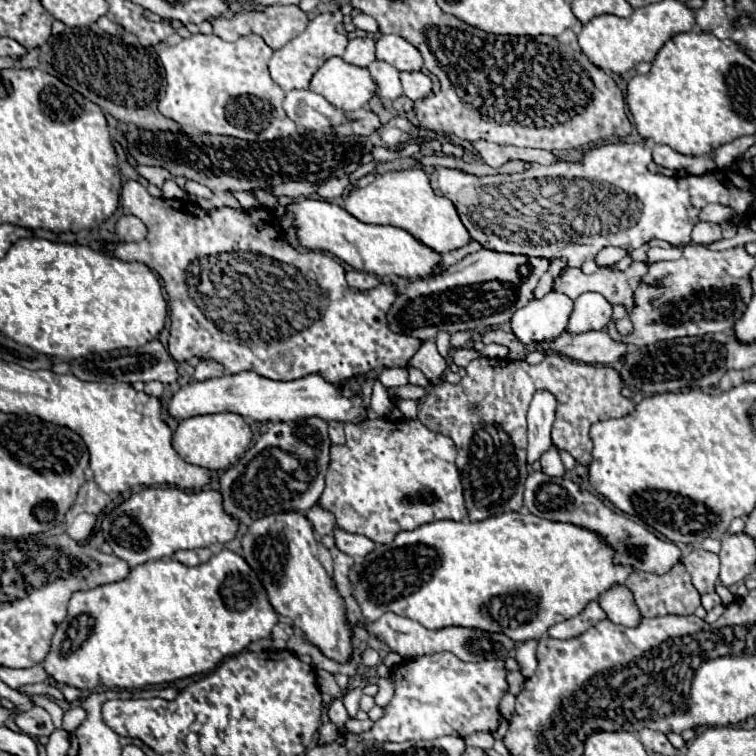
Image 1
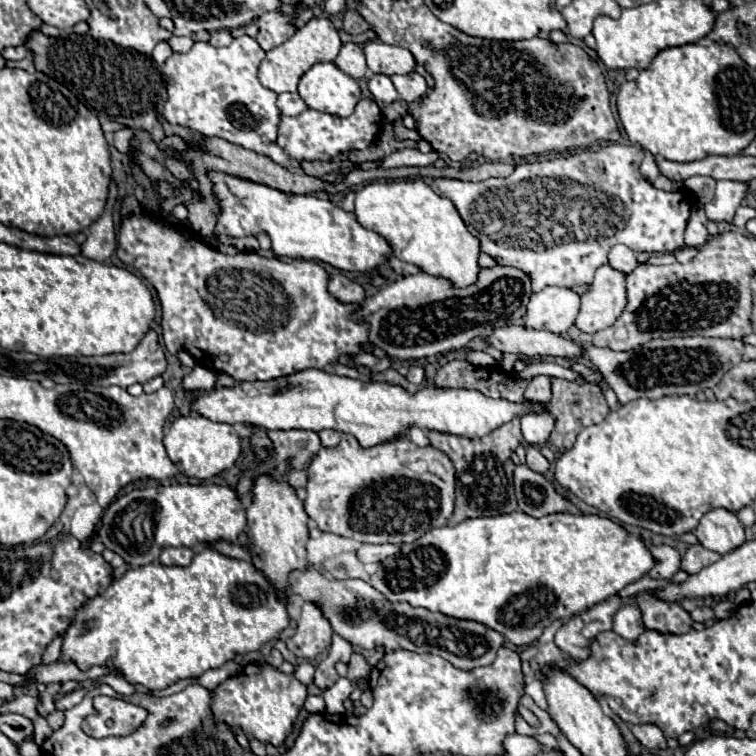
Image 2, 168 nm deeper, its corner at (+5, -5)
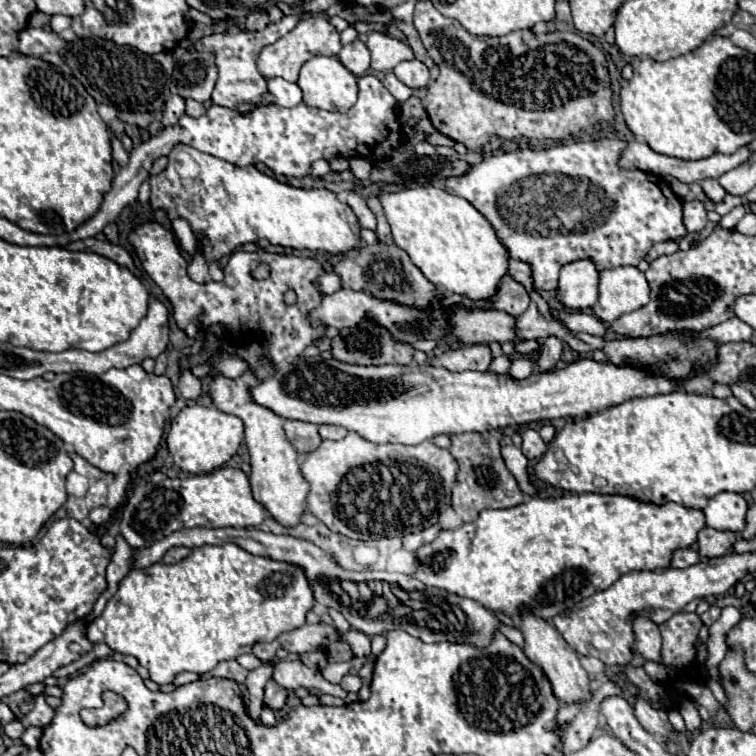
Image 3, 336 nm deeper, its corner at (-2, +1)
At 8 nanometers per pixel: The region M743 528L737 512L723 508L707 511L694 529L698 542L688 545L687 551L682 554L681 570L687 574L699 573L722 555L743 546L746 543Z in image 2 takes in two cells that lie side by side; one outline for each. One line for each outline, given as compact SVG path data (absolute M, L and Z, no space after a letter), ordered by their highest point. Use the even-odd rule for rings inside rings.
M715 508L703 515L694 533L699 544L722 556L746 543L743 528L737 512Z
M697 542L695 545L688 545L687 551L682 554L681 570L687 574L699 573L707 565L715 563L721 558L721 554L716 551L707 550Z

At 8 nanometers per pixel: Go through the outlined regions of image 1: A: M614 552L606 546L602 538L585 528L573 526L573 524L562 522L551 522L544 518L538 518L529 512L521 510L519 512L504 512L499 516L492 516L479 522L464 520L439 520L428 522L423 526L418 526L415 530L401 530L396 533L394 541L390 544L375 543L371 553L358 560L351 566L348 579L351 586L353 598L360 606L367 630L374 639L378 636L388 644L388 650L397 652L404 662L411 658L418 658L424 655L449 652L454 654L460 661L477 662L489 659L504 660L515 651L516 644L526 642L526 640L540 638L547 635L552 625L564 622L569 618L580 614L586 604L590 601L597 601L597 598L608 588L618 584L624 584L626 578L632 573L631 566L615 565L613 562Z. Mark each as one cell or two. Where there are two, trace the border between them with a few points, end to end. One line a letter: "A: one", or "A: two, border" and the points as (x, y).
A: two, border (367, 622), (391, 611), (415, 619), (430, 629), (457, 625), (503, 633), (515, 644)

